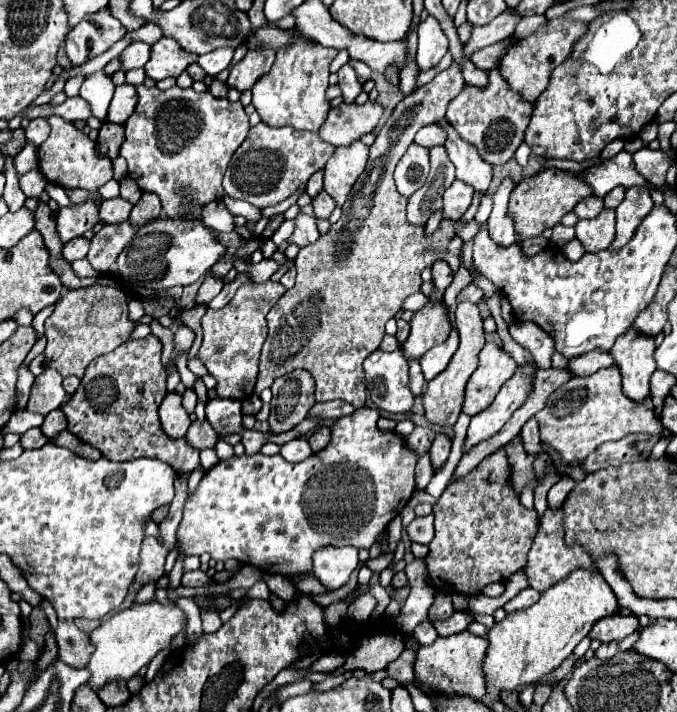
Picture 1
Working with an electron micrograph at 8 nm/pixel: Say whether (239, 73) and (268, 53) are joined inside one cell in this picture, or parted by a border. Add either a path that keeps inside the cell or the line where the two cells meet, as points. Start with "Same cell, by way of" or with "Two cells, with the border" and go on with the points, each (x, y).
Same cell, by way of (259, 58)

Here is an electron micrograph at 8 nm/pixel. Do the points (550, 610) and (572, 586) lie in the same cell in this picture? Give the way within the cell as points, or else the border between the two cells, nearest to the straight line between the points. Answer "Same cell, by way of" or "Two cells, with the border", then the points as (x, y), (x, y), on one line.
Same cell, by way of (568, 605)

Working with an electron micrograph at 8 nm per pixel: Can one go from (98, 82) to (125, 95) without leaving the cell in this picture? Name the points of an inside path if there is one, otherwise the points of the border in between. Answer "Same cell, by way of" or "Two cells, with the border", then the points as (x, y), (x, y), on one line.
Two cells, with the border (107, 121), (108, 108), (112, 103), (115, 87)

